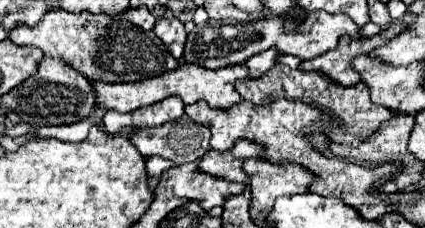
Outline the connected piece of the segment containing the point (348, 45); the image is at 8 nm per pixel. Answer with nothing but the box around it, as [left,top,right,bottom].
[301,22,409,86]

